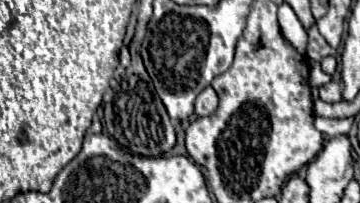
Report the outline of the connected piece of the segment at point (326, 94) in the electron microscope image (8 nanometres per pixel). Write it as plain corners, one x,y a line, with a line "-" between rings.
329,82
329,84
321,86
319,88
319,96
321,96
323,102
339,102
339,100
343,100
341,88
339,88
337,82

